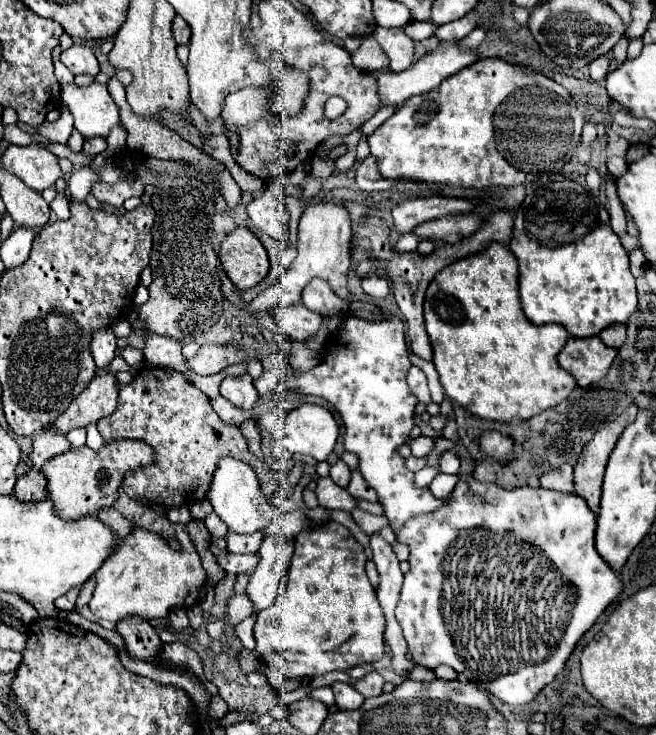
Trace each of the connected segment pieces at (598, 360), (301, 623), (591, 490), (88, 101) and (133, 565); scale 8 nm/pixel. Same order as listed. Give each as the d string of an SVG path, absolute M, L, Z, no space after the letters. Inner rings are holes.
M597 336L591 338L569 338L565 348L559 354L559 364L565 368L581 388L601 380L611 362L615 360L617 350L605 346Z
M331 520L299 532L293 543L295 554L291 558L291 568L281 582L279 596L255 622L255 651L261 659L273 666L280 665L279 672L287 678L313 678L331 670L349 670L359 664L381 660L385 654L385 616L363 568L363 546L353 538L349 528Z
M633 402L615 422L599 430L593 440L583 448L577 464L575 464L575 492L587 500L589 508L597 514L601 502L601 486L607 458L621 436L621 432L635 420L637 404Z
M65 84L61 86L61 100L71 110L75 118L75 130L85 140L95 136L107 138L111 128L119 124L119 106L109 96L105 84Z
M175 524L177 538L181 542L181 552L173 552L167 556L167 542L139 528L123 538L117 546L117 552L109 556L103 566L97 570L97 588L89 602L95 618L105 618L117 622L129 614L137 614L141 618L165 618L171 608L191 608L199 602L199 590L205 582L205 570L195 552L195 546L181 524Z

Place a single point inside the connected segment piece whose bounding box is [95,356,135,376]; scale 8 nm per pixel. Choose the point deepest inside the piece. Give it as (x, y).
(117, 363)

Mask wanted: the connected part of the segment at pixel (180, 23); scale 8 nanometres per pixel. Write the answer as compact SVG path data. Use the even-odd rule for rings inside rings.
M175 16L173 20L173 38L177 42L177 46L183 46L183 44L189 44L191 40L191 32L189 32L189 24L181 18L181 16Z

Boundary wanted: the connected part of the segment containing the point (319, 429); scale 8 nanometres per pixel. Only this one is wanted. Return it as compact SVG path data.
M301 404L285 418L285 448L293 454L327 460L337 442L337 422L333 414L317 404Z

